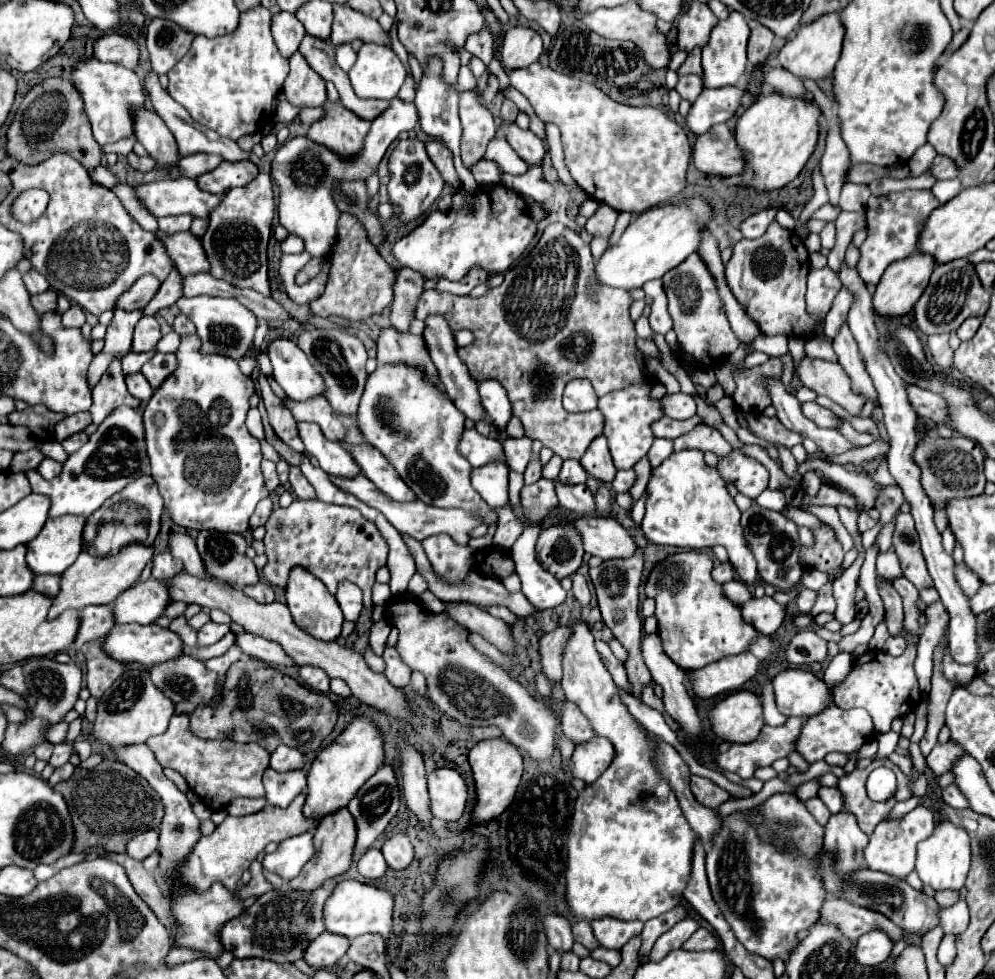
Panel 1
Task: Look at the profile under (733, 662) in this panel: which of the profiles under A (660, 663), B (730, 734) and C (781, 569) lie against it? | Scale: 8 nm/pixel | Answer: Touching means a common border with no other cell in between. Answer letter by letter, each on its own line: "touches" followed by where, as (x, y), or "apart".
A: touches (688, 685)
B: touches (734, 690)
C: apart

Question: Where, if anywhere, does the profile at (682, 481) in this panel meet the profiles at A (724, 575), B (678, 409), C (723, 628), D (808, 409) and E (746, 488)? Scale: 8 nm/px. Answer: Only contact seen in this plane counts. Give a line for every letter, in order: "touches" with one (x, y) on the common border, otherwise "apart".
A: touches (733, 568)
B: apart
C: touches (695, 549)
D: apart
E: touches (720, 475)

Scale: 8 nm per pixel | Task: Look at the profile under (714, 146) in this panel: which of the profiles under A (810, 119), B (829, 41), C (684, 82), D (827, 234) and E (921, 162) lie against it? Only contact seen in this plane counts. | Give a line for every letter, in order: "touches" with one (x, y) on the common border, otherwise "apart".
A: touches (740, 151)
B: apart
C: apart
D: apart
E: apart

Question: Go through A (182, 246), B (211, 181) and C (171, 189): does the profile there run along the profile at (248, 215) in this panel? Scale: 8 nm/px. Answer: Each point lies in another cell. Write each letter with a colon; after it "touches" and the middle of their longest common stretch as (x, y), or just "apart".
A: touches (206, 255)
B: touches (241, 185)
C: touches (216, 207)

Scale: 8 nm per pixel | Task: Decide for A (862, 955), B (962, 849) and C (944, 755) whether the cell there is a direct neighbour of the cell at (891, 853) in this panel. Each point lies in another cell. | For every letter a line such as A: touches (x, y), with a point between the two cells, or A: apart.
A: apart
B: touches (920, 842)
C: apart

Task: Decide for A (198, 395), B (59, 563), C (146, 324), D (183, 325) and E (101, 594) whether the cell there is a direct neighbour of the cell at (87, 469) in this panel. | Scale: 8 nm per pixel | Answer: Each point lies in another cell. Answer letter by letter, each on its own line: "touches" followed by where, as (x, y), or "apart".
A: touches (145, 444)
B: touches (66, 514)
C: apart
D: apart
E: apart

